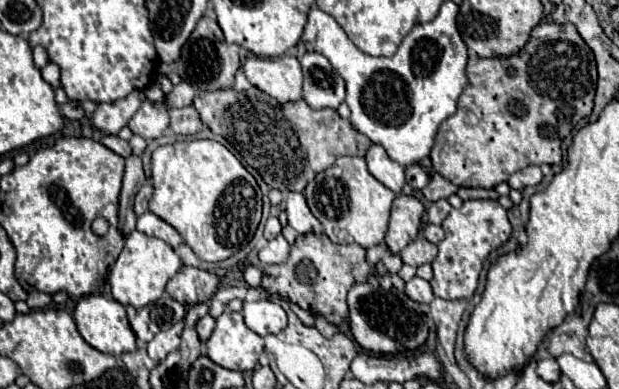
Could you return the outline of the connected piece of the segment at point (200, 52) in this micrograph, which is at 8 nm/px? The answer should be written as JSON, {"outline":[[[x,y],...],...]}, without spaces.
{"outline":[[[203,17],[193,35],[187,39],[179,61],[175,63],[175,69],[183,81],[193,85],[199,91],[217,91],[217,89],[231,89],[233,87],[233,77],[237,69],[241,67],[239,63],[239,53],[235,45],[227,45],[225,37],[221,33],[221,27],[215,19]]]}

